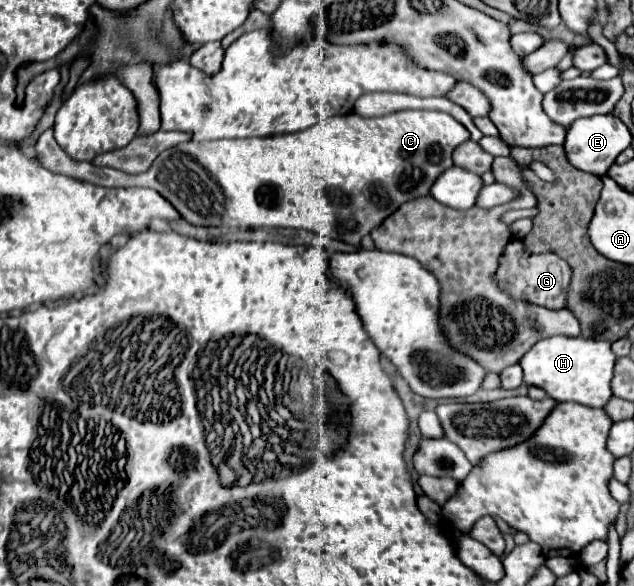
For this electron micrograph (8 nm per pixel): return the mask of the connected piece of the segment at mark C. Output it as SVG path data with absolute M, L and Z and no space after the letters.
M401 110L401 112L393 112L393 114L385 114L385 116L379 116L379 118L361 118L359 114L345 114L345 116L333 116L333 118L327 118L323 122L317 122L315 126L307 128L307 130L301 130L301 132L291 132L291 134L275 134L275 136L267 136L267 138L243 138L243 140L207 140L207 142L183 142L183 144L177 144L173 148L167 148L165 152L161 152L161 156L157 156L157 160L153 162L153 166L143 172L143 174L137 174L137 176L131 176L131 174L125 174L125 172L119 172L115 168L97 168L89 162L73 162L67 153L64 152L57 144L54 135L53 127L45 130L42 133L36 144L35 150L37 154L41 156L41 162L43 166L51 168L53 172L63 172L63 174L69 174L69 176L75 176L79 180L85 180L85 182L91 182L91 184L97 184L97 186L145 186L145 188L153 188L157 190L159 194L163 194L175 208L177 212L193 226L233 226L233 228L263 228L263 226L269 226L269 228L303 228L303 230L311 230L311 232L317 232L319 236L327 236L327 238L335 238L335 240L341 240L345 244L351 244L351 246L357 246L361 248L361 238L371 234L373 228L377 228L387 216L391 216L403 202L409 202L409 200L415 200L415 198L421 198L421 196L427 196L433 182L437 180L437 176L441 172L445 172L447 168L453 166L453 160L451 160L451 154L453 150L463 144L465 140L469 140L469 132L463 124L459 124L453 116L445 114L445 112L437 112L437 110Z

